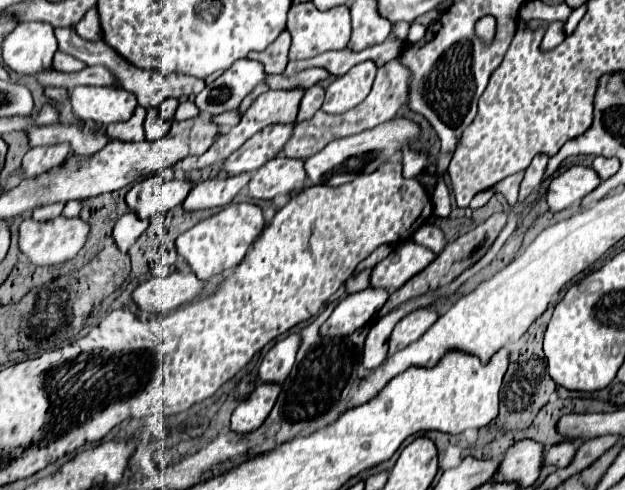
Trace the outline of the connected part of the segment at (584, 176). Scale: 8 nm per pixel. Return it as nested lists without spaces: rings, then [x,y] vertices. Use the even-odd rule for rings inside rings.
[[[574,165],[550,181],[546,203],[550,211],[562,211],[572,203],[584,199],[584,195],[588,195],[598,183],[600,179],[590,167]]]

